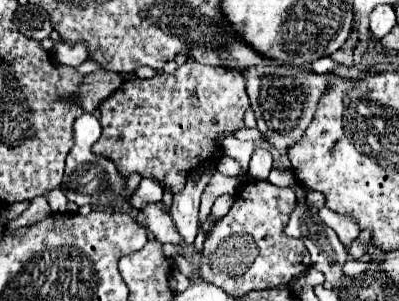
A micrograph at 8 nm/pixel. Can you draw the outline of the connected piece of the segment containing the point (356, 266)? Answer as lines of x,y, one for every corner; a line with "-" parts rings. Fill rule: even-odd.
348,260
343,266
343,272
346,276
355,277
363,271
375,269
372,263

